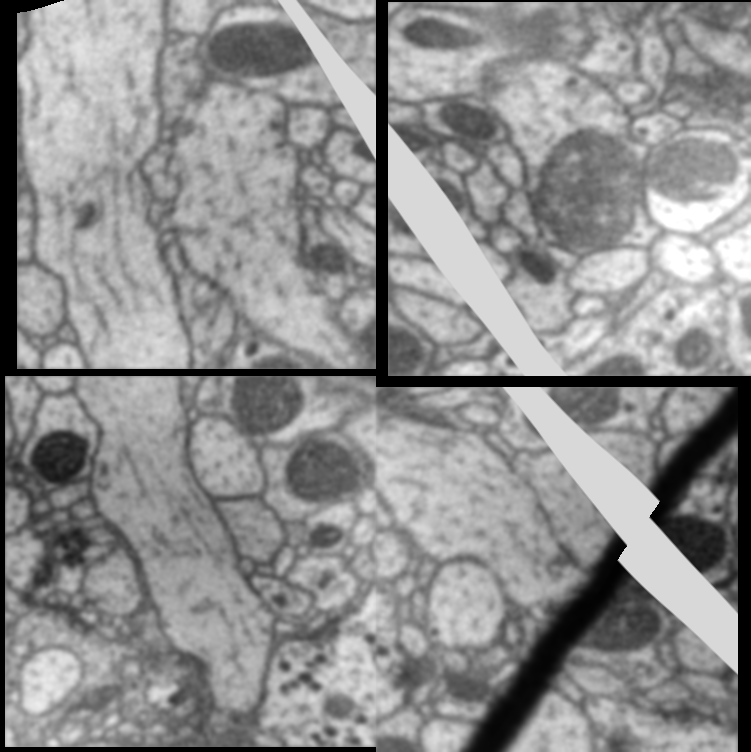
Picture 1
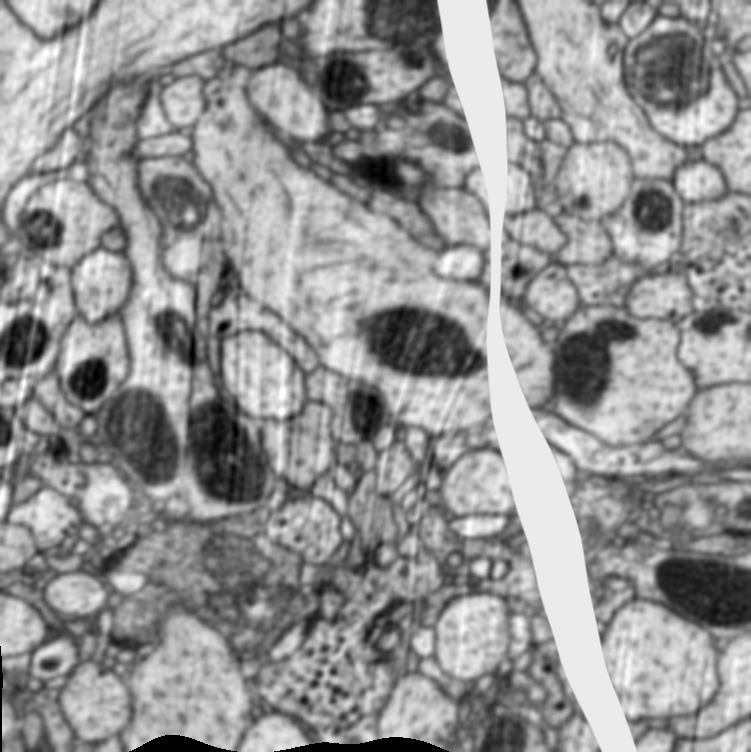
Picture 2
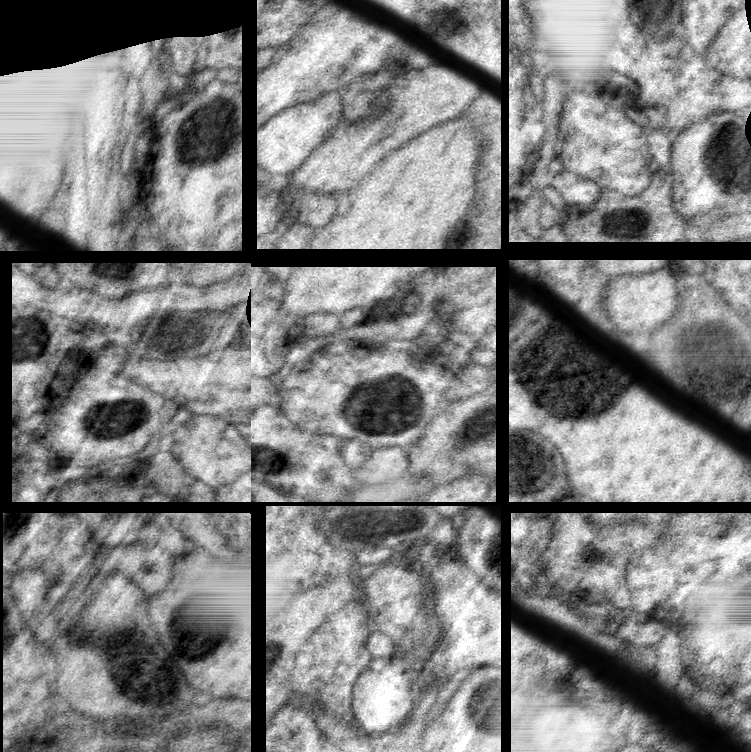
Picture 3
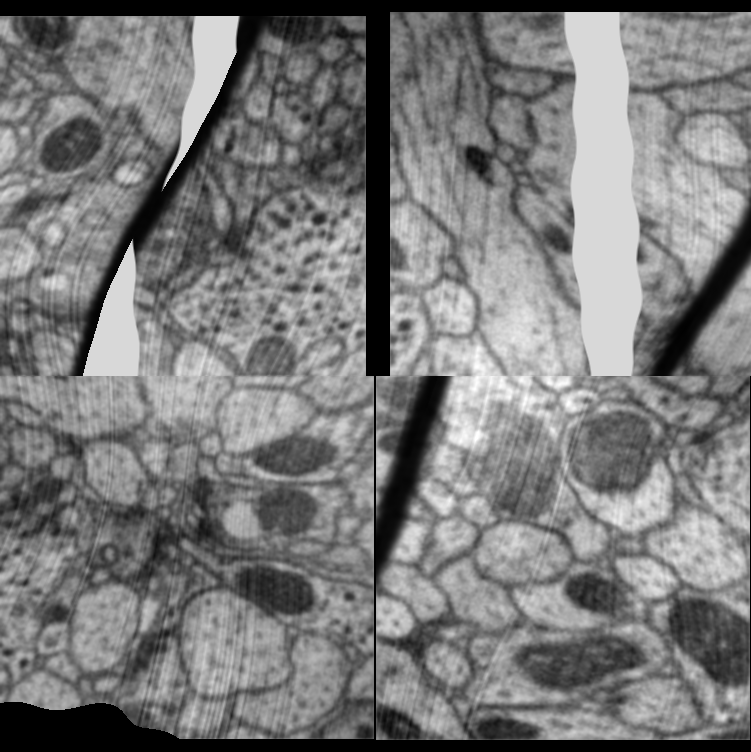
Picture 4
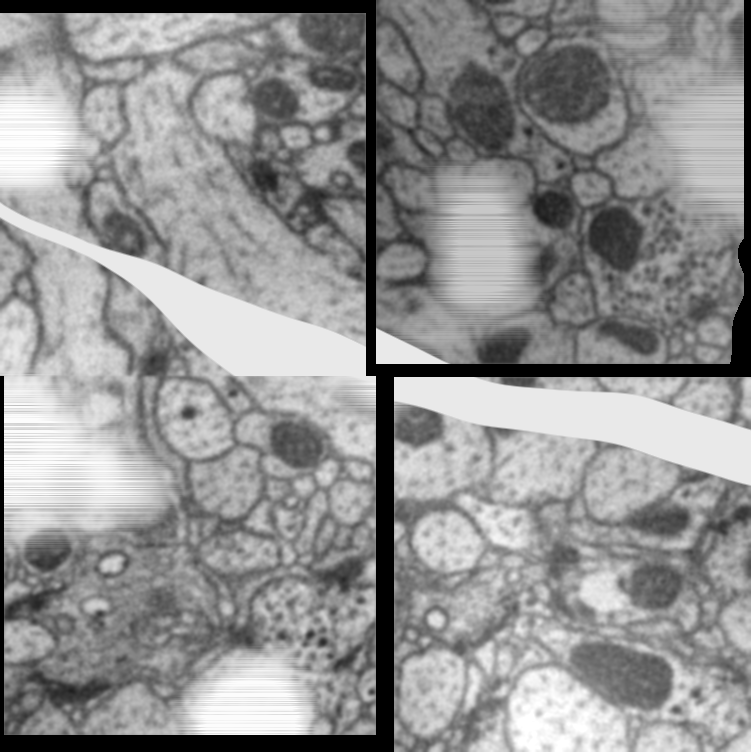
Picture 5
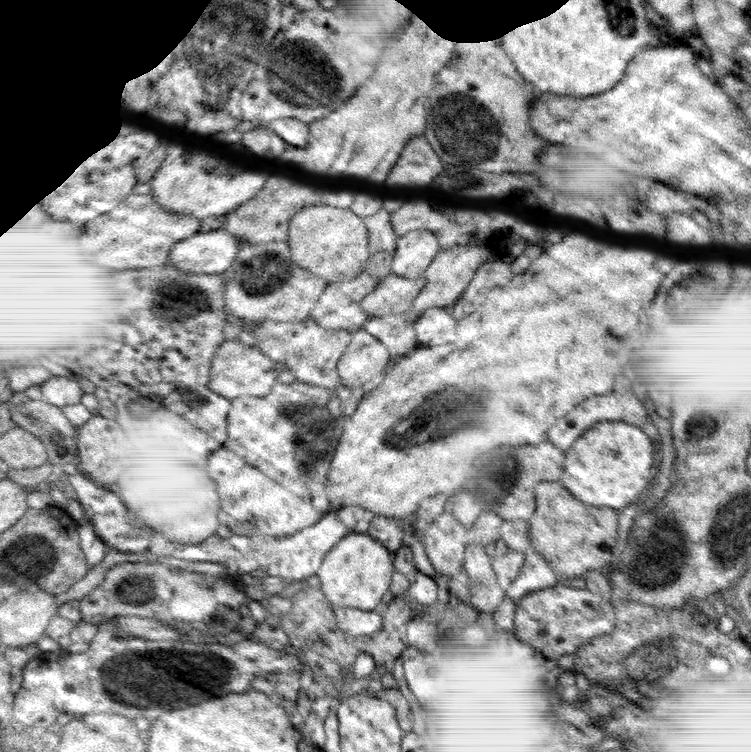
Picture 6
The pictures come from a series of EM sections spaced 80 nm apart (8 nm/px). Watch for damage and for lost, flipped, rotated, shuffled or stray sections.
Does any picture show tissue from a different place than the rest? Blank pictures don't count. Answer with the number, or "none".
3

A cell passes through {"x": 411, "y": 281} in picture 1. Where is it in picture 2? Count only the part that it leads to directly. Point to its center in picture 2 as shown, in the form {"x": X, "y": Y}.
{"x": 514, "y": 189}

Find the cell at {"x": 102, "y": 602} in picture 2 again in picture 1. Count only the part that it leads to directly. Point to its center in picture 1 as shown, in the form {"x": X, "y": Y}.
{"x": 52, "y": 673}

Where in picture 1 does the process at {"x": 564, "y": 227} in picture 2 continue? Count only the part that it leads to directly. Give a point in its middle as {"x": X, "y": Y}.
{"x": 539, "y": 288}

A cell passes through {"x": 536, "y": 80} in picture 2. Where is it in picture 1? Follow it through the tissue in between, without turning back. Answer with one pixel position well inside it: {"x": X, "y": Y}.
{"x": 517, "y": 212}

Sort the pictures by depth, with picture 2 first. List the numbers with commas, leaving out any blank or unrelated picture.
2, 6, 5, 4, 1

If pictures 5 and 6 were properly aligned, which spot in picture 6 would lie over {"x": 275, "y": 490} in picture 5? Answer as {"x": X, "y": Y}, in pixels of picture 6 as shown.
{"x": 522, "y": 531}

